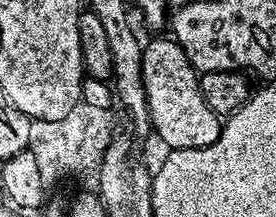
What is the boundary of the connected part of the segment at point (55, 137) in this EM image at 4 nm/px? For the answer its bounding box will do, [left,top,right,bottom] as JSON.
[26,102,114,186]

